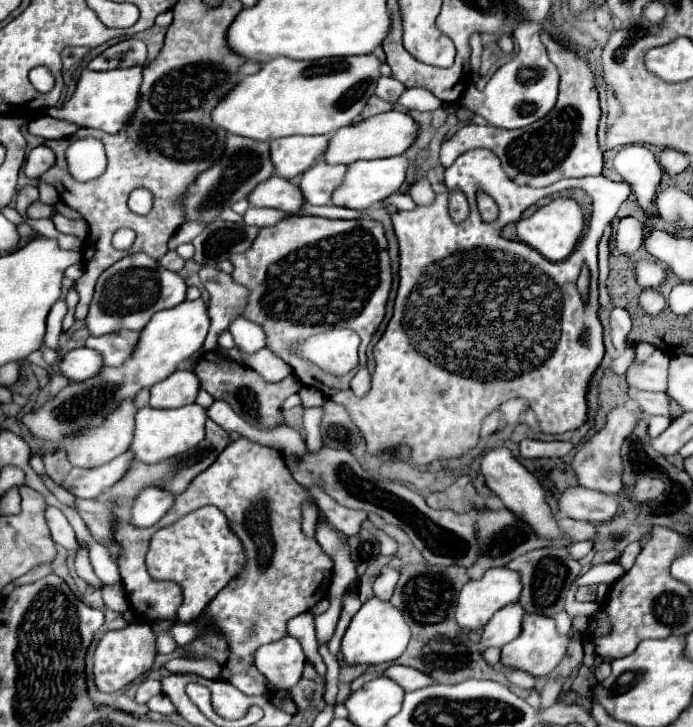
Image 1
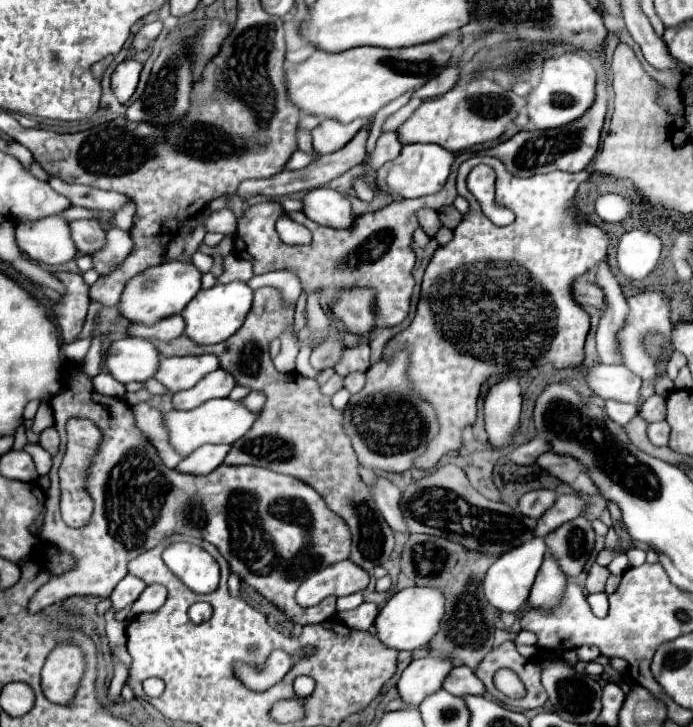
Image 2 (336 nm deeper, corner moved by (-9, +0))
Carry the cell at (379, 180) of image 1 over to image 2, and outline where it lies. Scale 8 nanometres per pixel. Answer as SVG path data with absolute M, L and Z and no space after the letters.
M410 144L410 146L404 146L402 152L394 160L384 164L376 172L376 186L382 192L394 196L396 200L436 194L444 186L444 182L450 174L452 160L454 160L454 154L440 148L438 144Z

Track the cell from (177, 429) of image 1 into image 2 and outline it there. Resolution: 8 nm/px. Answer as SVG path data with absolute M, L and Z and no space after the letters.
M228 398L208 400L198 408L184 412L182 410L164 412L164 428L168 432L168 442L180 456L188 456L202 444L232 444L234 440L246 434L246 430L252 426L254 420L256 420L254 412L248 412L242 406L242 402L234 402Z

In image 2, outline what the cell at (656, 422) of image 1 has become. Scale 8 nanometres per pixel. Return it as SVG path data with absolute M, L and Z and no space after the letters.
M666 420L662 422L654 422L648 426L648 438L654 446L666 446L668 444L668 436L670 436L670 426Z

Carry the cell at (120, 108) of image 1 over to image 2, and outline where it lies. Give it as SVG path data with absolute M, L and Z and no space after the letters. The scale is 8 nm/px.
M124 60L116 66L110 86L120 104L126 104L128 98L134 94L140 72L142 72L142 64L136 60Z

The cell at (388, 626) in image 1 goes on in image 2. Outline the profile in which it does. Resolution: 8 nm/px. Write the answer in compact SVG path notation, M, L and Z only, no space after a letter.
M404 588L396 592L378 612L374 620L376 636L386 648L394 648L398 652L402 650L416 650L428 644L432 636L436 634L436 628L440 628L440 616L444 614L444 596L436 592L436 588Z

